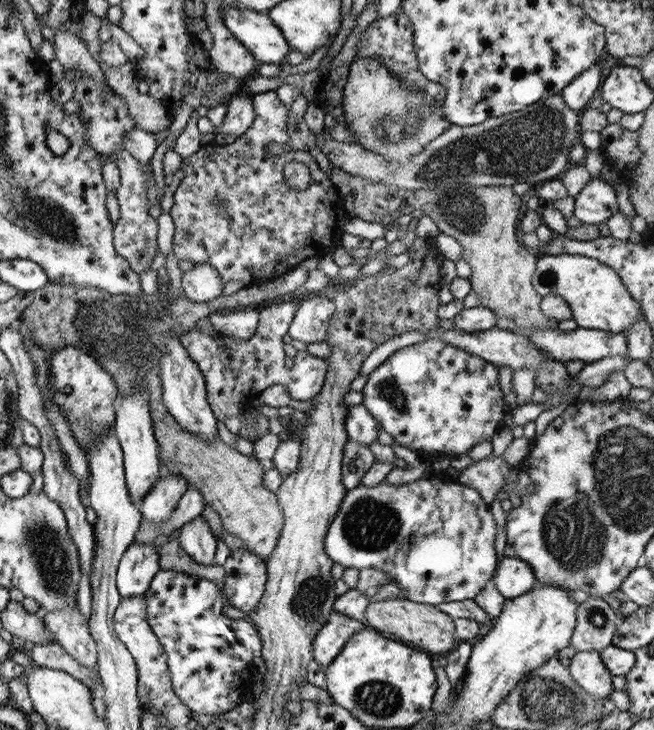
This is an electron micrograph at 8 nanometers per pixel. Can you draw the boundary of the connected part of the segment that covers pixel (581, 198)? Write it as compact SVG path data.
M592 177L574 197L573 216L583 225L605 223L617 211L616 191L598 177Z

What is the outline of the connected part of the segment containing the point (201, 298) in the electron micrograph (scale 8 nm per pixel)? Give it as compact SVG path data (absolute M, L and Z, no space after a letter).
M194 263L192 270L181 274L180 287L185 298L194 303L200 303L221 296L223 284L210 265Z

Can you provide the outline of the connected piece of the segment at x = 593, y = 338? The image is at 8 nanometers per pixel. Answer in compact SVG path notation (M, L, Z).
M578 327L572 332L562 332L561 330L539 331L535 329L532 336L527 337L532 344L547 353L549 358L565 363L567 360L582 360L584 363L599 360L607 356L627 356L627 338L626 334L612 334L591 329Z

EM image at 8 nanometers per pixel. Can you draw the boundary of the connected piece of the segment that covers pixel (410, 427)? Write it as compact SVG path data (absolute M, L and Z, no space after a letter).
M428 338L420 343L399 348L388 356L381 364L379 364L372 372L368 374L367 380L361 391L361 404L369 411L369 414L377 421L377 424L383 428L393 439L395 444L413 450L417 456L422 458L437 458L439 456L462 456L468 448L481 442L482 440L490 440L494 432L503 428L503 416L508 413L503 395L497 382L497 367L493 363L489 363L477 355L469 354L465 349L447 345L441 340Z

